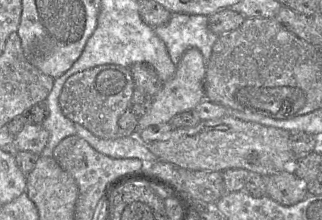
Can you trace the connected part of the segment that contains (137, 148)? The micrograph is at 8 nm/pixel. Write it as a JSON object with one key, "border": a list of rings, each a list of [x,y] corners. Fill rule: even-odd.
{"border":[[[74,123],[76,135],[86,140],[96,151],[116,159],[137,158],[146,164],[156,161],[155,155],[137,136],[102,139],[78,123]]]}

